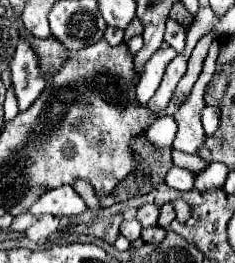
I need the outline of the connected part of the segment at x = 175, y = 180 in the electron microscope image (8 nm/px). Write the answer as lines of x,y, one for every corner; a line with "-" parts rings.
173,165
173,167
169,169
165,181
167,181
167,185
173,187
173,189
189,191
189,189
193,187
193,183
195,183
195,177
197,177
197,175
195,175
193,171
189,171
189,169
185,169
185,167

